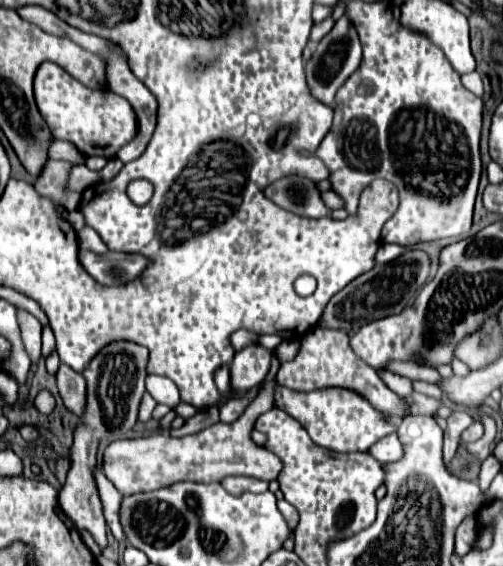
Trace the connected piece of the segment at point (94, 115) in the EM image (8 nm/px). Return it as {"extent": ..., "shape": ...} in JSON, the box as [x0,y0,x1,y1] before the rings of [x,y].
{"extent":[35,61,138,157],"shape":[[[51,61],[39,65],[35,75],[35,99],[37,107],[47,121],[55,139],[71,141],[85,155],[115,157],[117,149],[123,147],[133,135],[136,135],[138,123],[133,107],[111,91],[95,91],[81,85],[65,69]]]}

